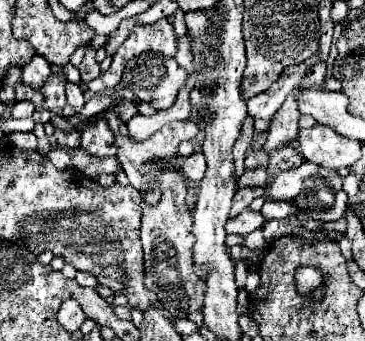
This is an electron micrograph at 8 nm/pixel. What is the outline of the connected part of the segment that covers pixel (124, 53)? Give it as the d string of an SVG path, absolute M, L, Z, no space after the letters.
M160 19L160 21L150 23L150 25L134 25L130 37L114 53L114 59L112 59L108 73L104 73L104 77L90 81L88 89L92 93L98 93L98 91L104 91L104 89L118 85L126 63L144 51L154 51L154 53L160 51L166 57L174 57L176 43L178 41L176 41L172 23L168 19Z

